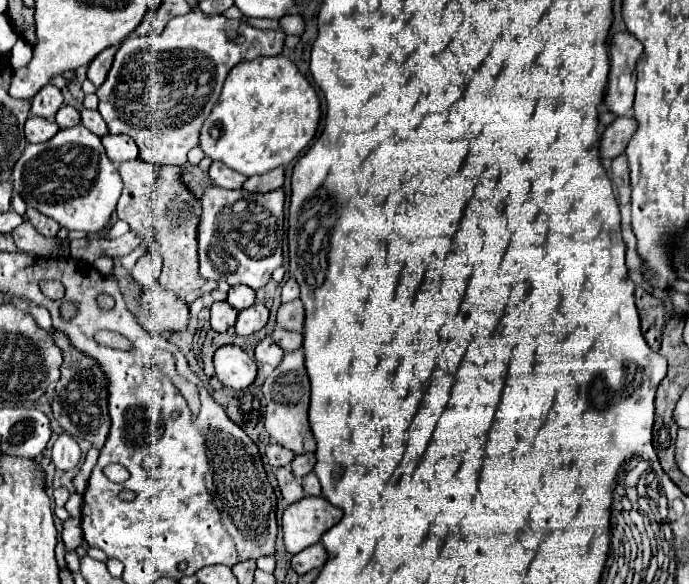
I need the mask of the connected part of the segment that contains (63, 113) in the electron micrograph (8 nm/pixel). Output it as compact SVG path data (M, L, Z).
M62 106L56 114L56 124L60 128L72 128L72 126L78 126L80 124L80 114L76 108L72 106Z

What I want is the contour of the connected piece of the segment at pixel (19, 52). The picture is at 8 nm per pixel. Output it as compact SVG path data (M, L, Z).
M19 37L11 50L11 66L14 69L26 66L26 64L28 64L32 58L32 48L33 47L31 47L26 40L24 40L22 37Z

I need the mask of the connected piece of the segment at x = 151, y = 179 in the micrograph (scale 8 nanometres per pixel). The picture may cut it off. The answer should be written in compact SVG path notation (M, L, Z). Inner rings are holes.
M140 158L122 162L118 166L118 172L124 180L124 190L116 206L116 214L120 220L130 224L130 230L136 232L136 236L142 240L142 246L148 250L156 250L162 256L162 274L158 278L158 284L164 290L170 290L176 294L176 298L182 298L182 302L190 304L196 298L200 298L204 292L212 292L217 288L216 281L204 280L198 274L198 222L202 214L202 202L190 192L190 188L182 182L184 168L180 166L150 166L148 162L142 162Z

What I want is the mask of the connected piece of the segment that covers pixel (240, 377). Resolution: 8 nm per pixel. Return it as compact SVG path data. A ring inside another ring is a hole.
M234 344L216 350L214 368L218 380L228 388L246 388L256 378L256 364L240 346Z

